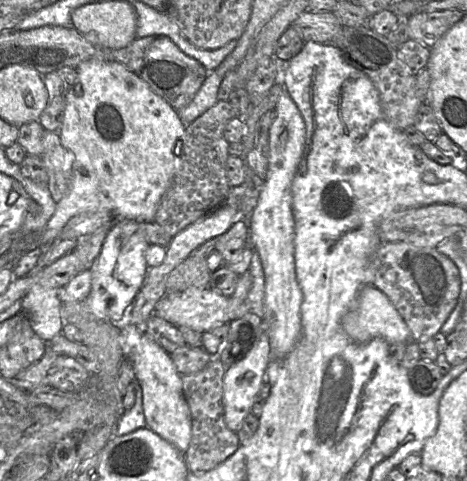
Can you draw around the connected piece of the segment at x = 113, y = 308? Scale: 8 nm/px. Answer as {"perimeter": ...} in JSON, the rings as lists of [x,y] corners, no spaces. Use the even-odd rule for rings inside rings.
{"perimeter":[[[117,219],[108,233],[98,258],[92,268],[92,286],[85,300],[91,313],[104,321],[118,322],[126,308],[135,300],[145,283],[149,270],[145,253],[149,243],[146,241],[140,223],[134,220]]]}

